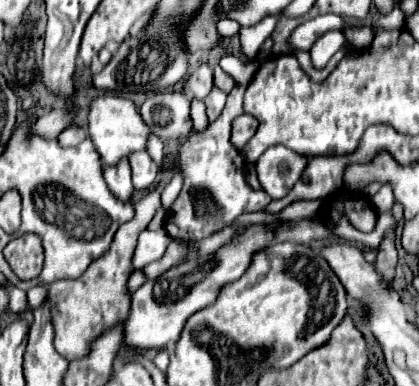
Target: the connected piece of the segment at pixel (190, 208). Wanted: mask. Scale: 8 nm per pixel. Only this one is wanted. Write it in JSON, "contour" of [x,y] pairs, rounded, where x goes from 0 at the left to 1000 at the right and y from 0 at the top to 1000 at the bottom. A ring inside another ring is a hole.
{"contour":[[[563,218],[558,233],[544,244],[544,264],[530,285],[530,301],[496,326],[496,337],[477,347],[453,347],[449,363],[434,373],[420,404],[420,435],[439,451],[434,497],[420,513],[420,534],[411,528],[406,560],[396,570],[396,601],[439,627],[468,627],[482,617],[506,611],[511,601],[530,596],[535,585],[549,585],[558,565],[568,565],[582,549],[616,549],[635,539],[635,528],[649,518],[630,492],[606,492],[592,482],[582,461],[582,409],[578,399],[554,383],[549,373],[549,332],[554,311],[573,295],[578,264],[582,264],[587,223]],[[496,518],[506,518],[520,539],[516,554],[496,554]]]}

